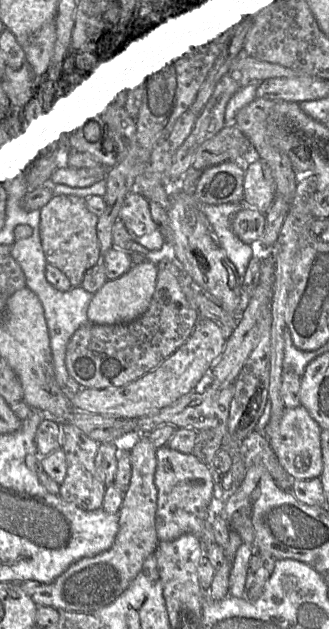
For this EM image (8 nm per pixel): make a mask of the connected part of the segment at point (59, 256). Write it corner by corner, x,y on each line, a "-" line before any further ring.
73,194
55,195
40,209
39,230
46,260
67,276
72,287
80,286
85,272
101,260
100,244
97,236
98,218
99,216
88,208
84,197

